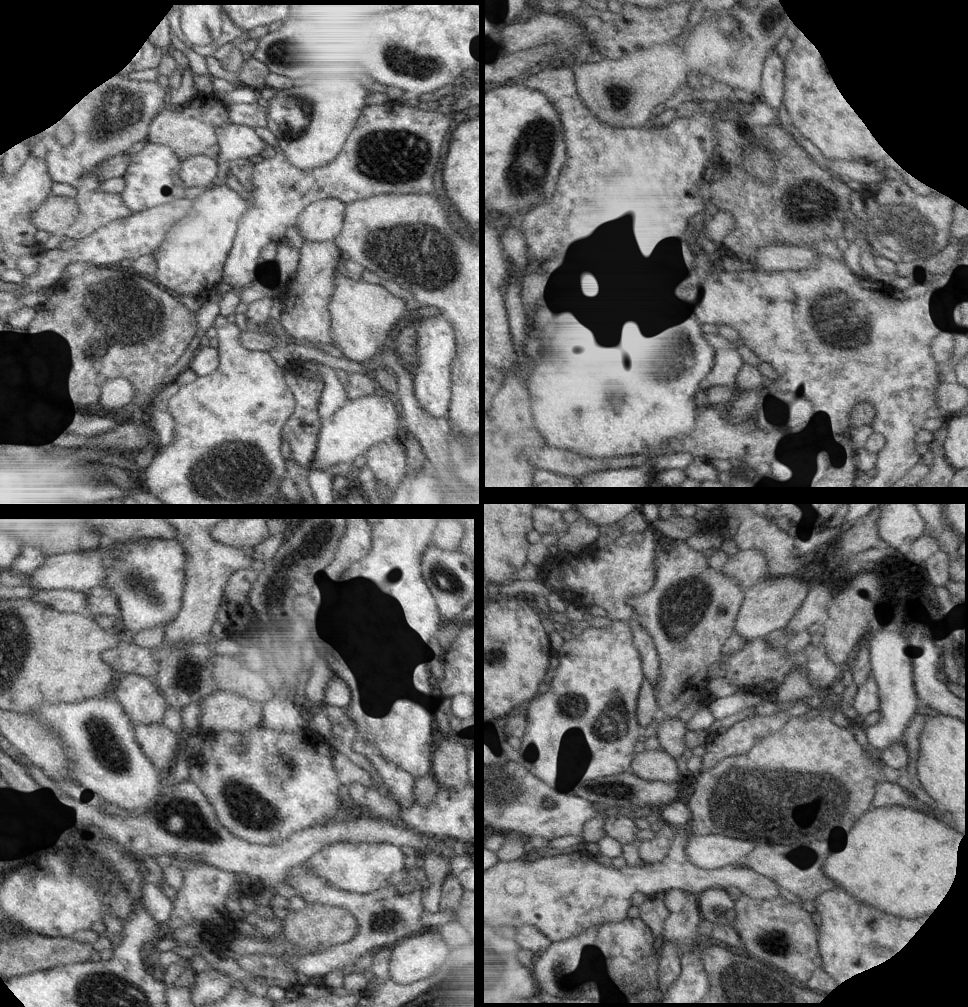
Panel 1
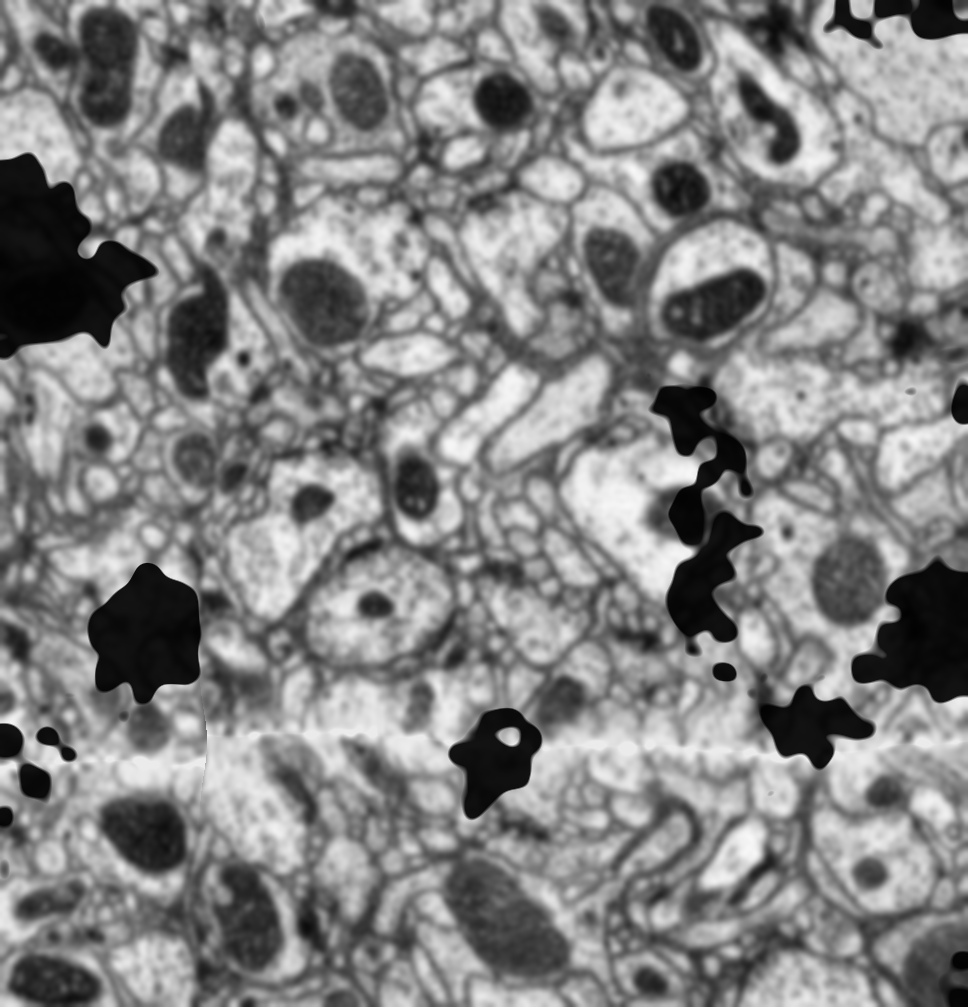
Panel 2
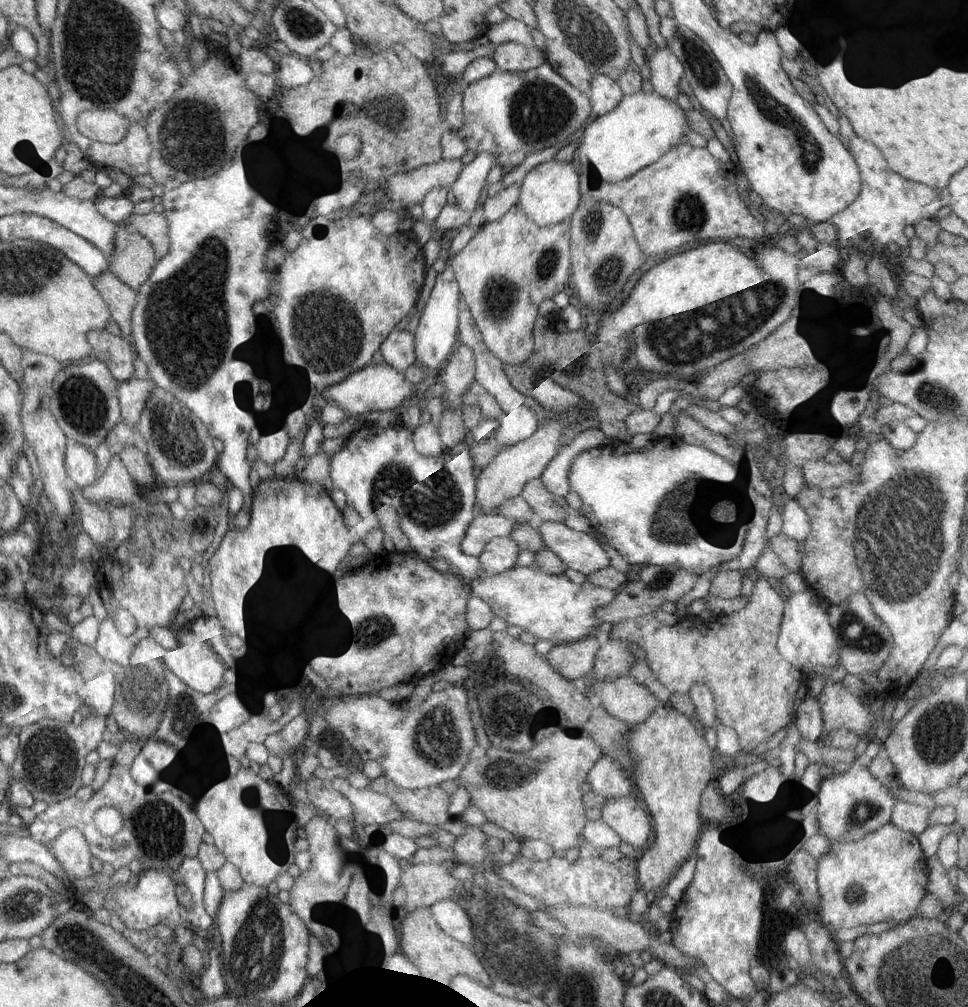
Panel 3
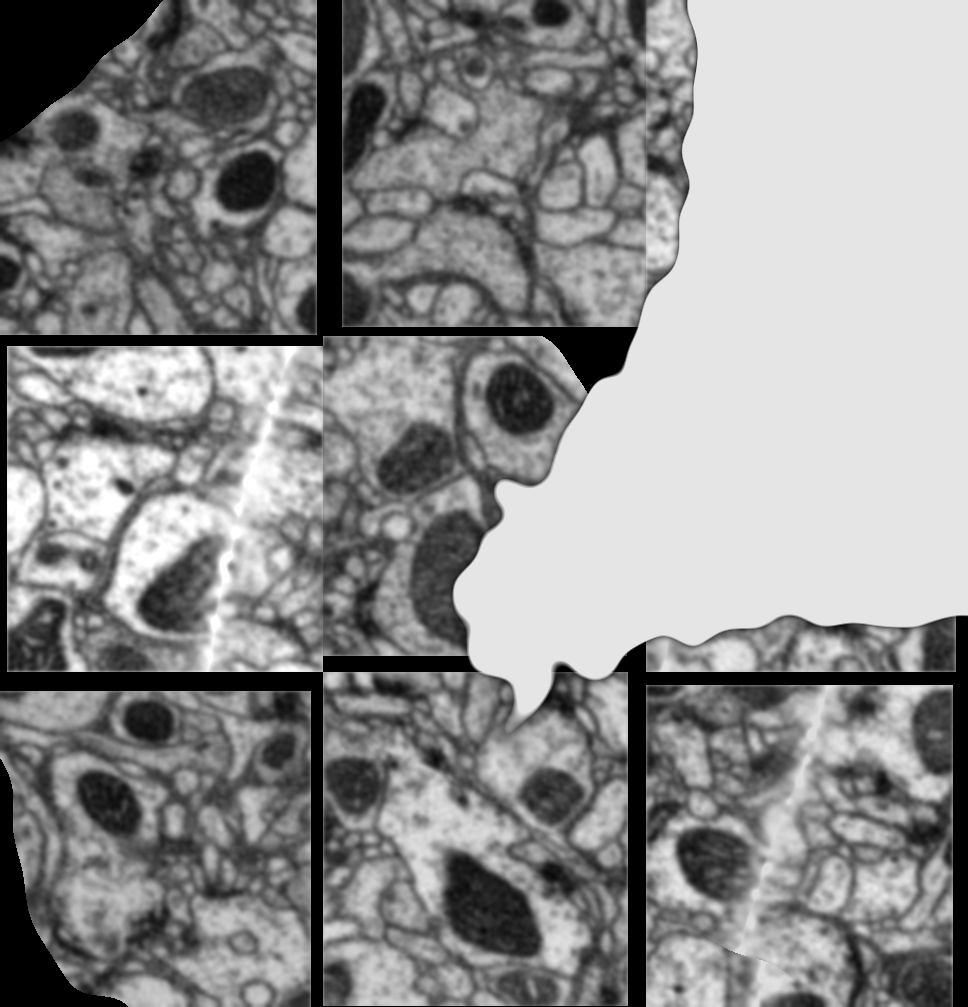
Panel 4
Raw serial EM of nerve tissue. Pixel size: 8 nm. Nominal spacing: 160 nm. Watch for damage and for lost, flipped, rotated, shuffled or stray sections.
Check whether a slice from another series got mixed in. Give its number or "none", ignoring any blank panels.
none

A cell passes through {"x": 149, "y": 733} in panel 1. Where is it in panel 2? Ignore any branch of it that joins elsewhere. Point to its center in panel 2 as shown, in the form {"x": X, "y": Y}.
{"x": 102, "y": 484}

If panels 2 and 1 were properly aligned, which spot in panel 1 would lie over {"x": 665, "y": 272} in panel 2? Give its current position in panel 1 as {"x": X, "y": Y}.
{"x": 452, "y": 214}

